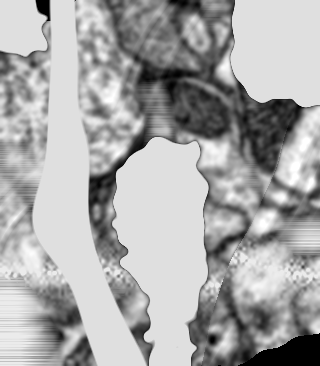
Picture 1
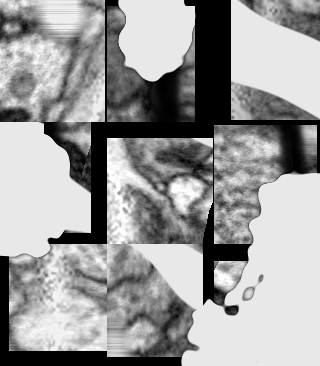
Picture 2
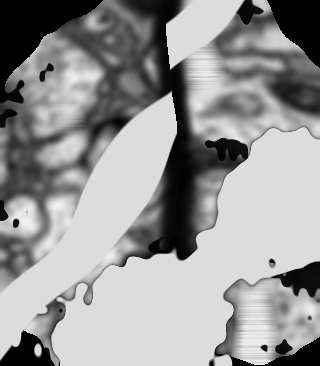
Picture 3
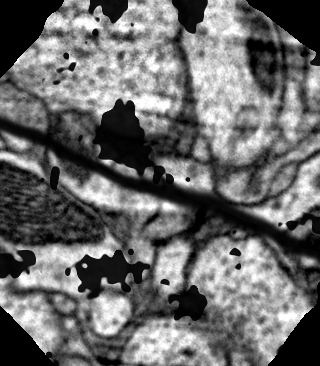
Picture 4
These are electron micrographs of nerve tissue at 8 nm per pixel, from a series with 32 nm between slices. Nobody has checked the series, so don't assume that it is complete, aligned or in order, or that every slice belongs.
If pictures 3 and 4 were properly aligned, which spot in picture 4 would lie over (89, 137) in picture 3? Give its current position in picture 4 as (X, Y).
(184, 237)

